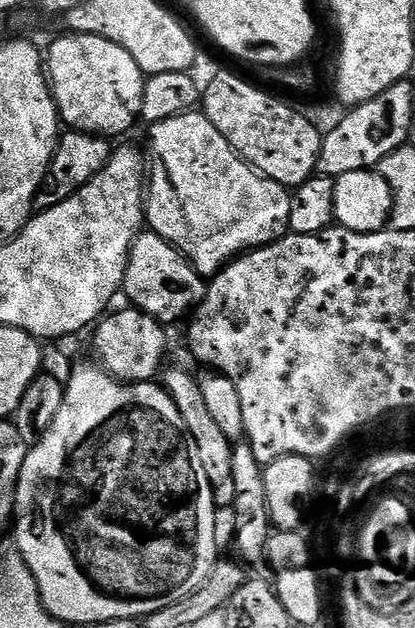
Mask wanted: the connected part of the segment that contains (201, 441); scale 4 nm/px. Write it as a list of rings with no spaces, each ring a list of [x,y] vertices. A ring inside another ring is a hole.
[[[168,369],[161,374],[161,384],[164,386],[166,394],[172,399],[172,403],[176,405],[176,411],[180,411],[180,419],[184,419],[190,437],[194,440],[196,455],[200,458],[200,463],[204,467],[204,475],[208,475],[208,483],[212,487],[212,499],[215,506],[219,510],[229,510],[238,494],[236,482],[232,480],[234,445],[224,435],[224,431],[220,431],[218,424],[212,420],[212,415],[208,412],[204,398],[200,396],[197,376],[193,372],[191,374],[185,373],[182,369]]]

